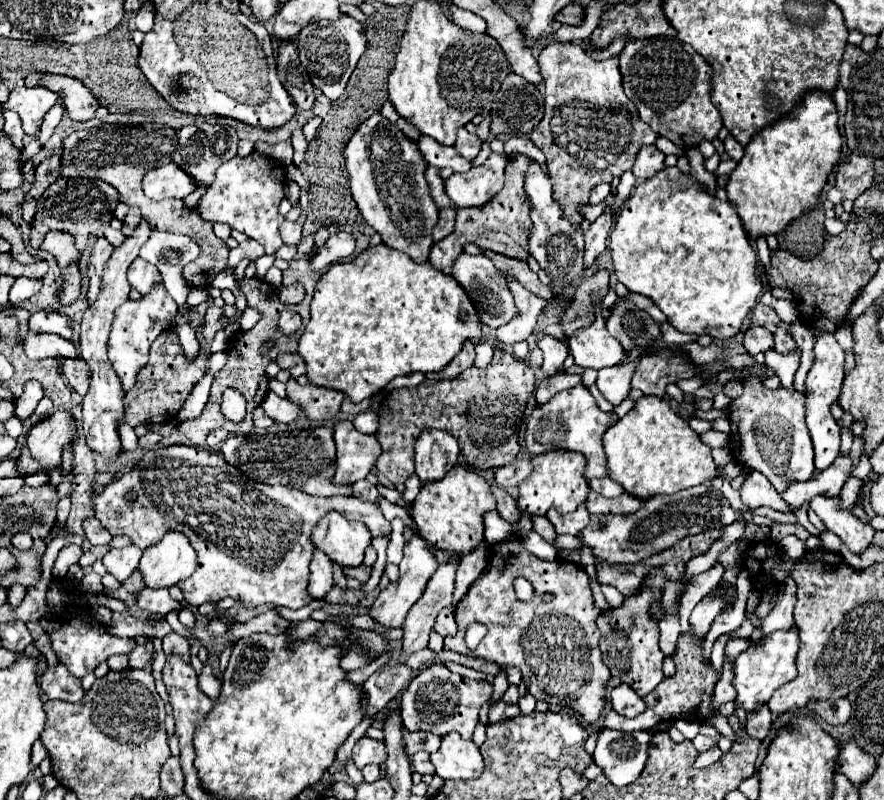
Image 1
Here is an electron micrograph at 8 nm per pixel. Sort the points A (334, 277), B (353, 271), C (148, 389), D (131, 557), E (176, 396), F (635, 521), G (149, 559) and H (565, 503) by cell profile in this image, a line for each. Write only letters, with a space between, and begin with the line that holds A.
A B
C E
D
F
G
H

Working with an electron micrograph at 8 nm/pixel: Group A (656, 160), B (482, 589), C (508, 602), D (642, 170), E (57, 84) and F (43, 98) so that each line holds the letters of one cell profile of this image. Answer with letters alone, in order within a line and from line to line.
A D
B C
E
F

